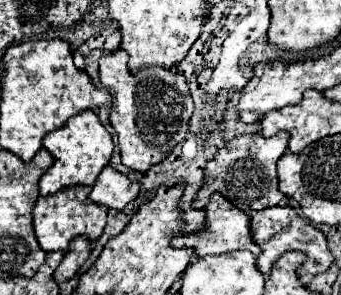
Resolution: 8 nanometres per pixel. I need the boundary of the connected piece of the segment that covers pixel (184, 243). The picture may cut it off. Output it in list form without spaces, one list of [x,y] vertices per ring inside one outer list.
[[[219,193],[211,195],[211,201],[205,207],[205,211],[207,211],[207,227],[201,233],[191,233],[191,235],[171,239],[173,247],[193,247],[199,257],[231,253],[231,251],[237,251],[237,249],[247,249],[255,257],[261,253],[259,245],[253,241],[253,235],[251,235],[251,229],[249,229],[249,215],[245,211],[241,211],[239,207],[229,203],[225,197],[219,197]]]

